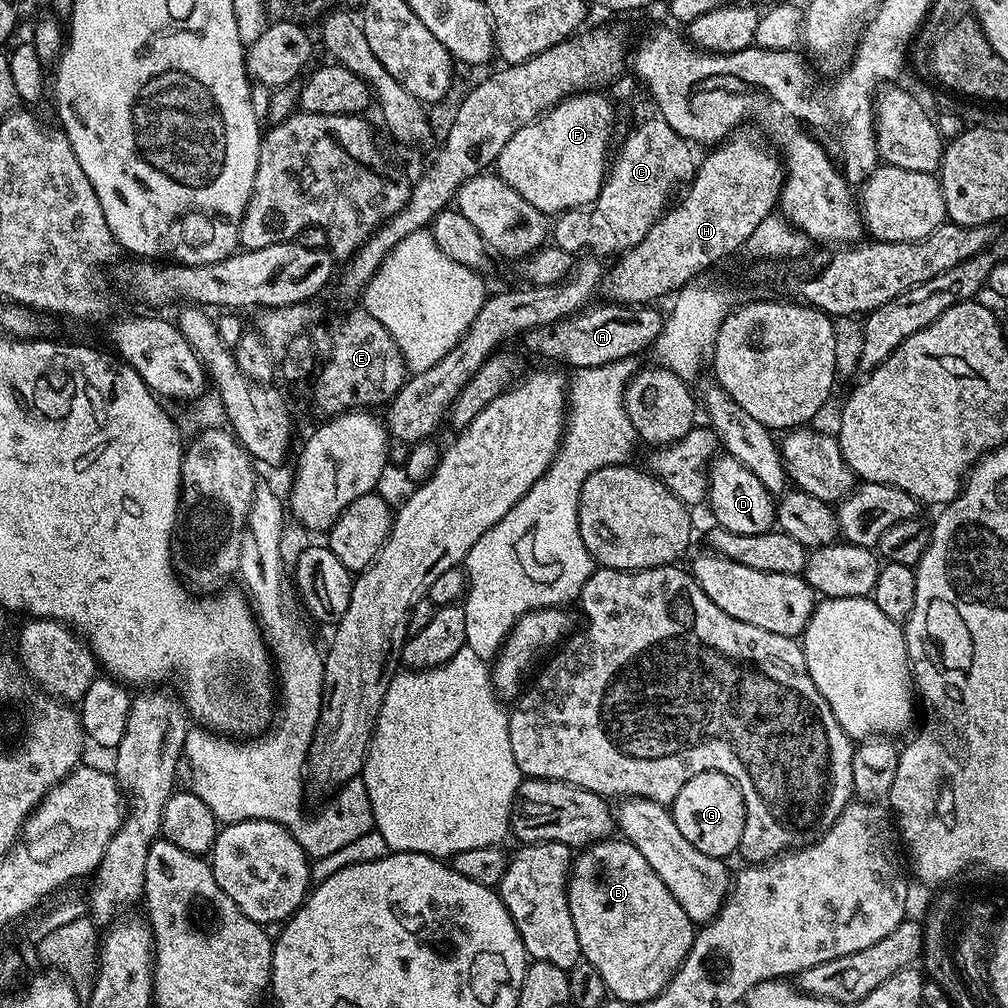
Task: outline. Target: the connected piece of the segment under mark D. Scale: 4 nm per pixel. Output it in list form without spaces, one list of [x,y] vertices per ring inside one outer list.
[[[727,454],[717,455],[708,474],[707,507],[712,507],[715,523],[734,534],[762,534],[773,531],[776,523],[776,500],[738,459]]]

